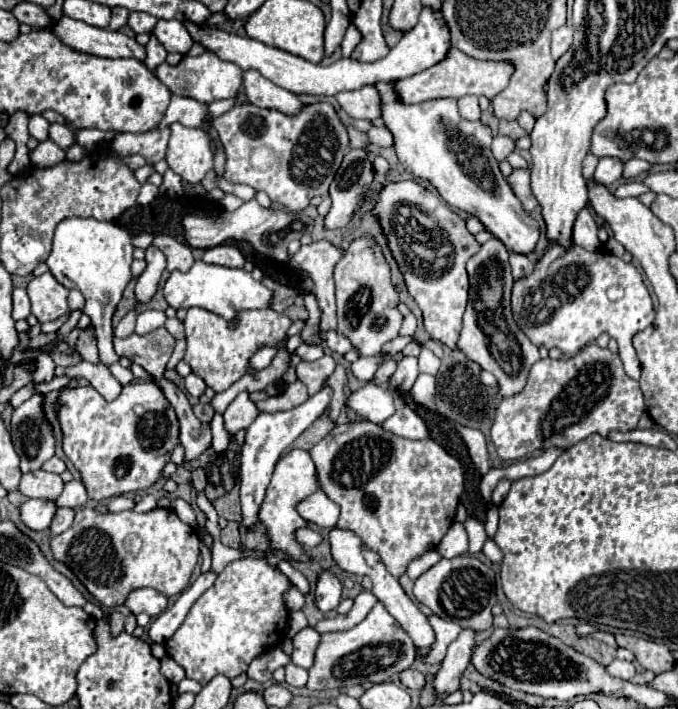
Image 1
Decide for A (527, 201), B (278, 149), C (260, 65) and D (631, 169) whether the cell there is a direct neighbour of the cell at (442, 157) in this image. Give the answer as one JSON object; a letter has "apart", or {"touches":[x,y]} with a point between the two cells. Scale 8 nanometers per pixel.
{"A":{"touches":[516,197]},"B":"apart","C":{"touches":[383,82]},"D":"apart"}

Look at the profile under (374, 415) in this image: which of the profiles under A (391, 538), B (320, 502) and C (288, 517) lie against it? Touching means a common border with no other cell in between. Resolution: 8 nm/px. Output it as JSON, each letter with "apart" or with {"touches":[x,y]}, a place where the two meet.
{"A":{"touches":[367,421]},"B":"apart","C":"apart"}

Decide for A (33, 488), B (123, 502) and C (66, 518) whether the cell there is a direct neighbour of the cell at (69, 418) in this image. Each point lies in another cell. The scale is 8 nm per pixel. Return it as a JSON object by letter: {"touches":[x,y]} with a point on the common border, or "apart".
{"A":"apart","B":{"touches":[118,495]},"C":"apart"}

